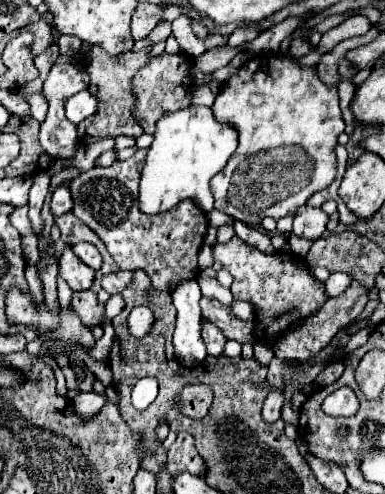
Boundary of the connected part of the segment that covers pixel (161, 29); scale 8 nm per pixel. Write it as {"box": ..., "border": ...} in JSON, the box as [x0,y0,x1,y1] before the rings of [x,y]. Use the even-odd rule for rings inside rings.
{"box":[132,22,172,52],"border":[[[162,22],[162,24],[158,24],[146,38],[136,40],[136,44],[134,44],[132,51],[137,52],[140,48],[152,46],[152,44],[156,44],[156,42],[166,42],[166,38],[168,38],[170,34],[172,34],[172,32],[170,32],[170,24],[168,24],[168,22]]]}

